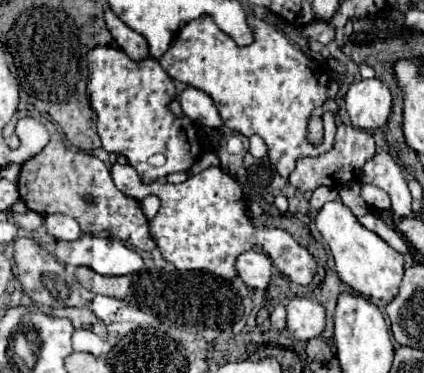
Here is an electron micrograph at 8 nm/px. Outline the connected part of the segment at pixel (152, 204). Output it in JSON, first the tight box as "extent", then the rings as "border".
{"extent":[142,194,160,220],"border":[[[150,194],[148,198],[142,200],[142,210],[144,210],[144,214],[148,216],[148,220],[152,220],[152,218],[156,216],[158,208],[160,208],[160,200],[158,200],[154,194]]]}

